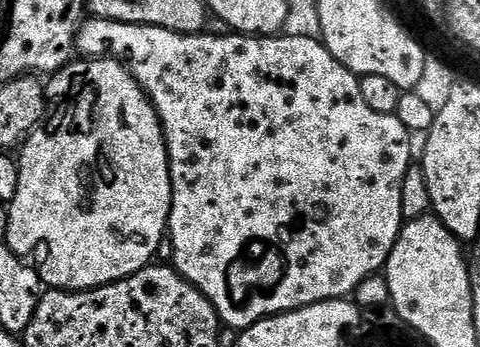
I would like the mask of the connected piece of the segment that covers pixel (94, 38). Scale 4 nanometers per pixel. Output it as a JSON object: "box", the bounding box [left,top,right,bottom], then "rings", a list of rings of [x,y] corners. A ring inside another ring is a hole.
{"box":[75,16,415,331],"rings":[[[94,16],[82,20],[81,27],[77,31],[75,49],[82,58],[116,59],[122,62],[157,109],[157,118],[160,119],[161,130],[165,133],[165,146],[169,152],[169,174],[173,184],[173,202],[169,212],[169,227],[167,230],[167,245],[168,248],[169,245],[173,248],[173,258],[171,258],[173,268],[181,276],[186,277],[212,303],[222,326],[229,326],[238,331],[247,330],[255,323],[265,321],[269,317],[276,317],[278,313],[290,313],[296,309],[302,309],[308,305],[323,303],[324,301],[339,301],[352,298],[354,291],[359,287],[359,283],[363,283],[363,279],[380,274],[384,270],[387,259],[391,255],[391,251],[401,234],[401,226],[403,224],[401,215],[403,211],[403,179],[407,175],[410,165],[414,164],[415,161],[415,153],[413,157],[414,138],[411,136],[409,129],[403,127],[403,123],[399,123],[399,119],[394,114],[379,115],[379,111],[371,111],[371,107],[367,107],[367,102],[363,100],[363,91],[361,90],[358,74],[353,73],[347,67],[343,67],[343,63],[336,61],[331,55],[331,51],[327,51],[325,44],[318,40],[316,36],[313,36],[314,38],[285,37],[286,35],[274,35],[272,37],[246,37],[244,35],[228,35],[229,37],[205,36],[195,33],[172,33],[163,27],[119,23],[111,19],[99,19]]]}

